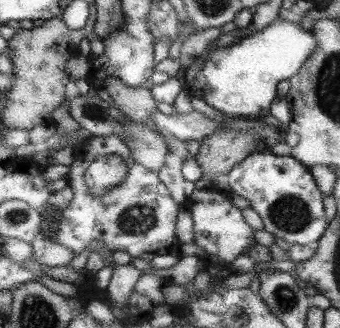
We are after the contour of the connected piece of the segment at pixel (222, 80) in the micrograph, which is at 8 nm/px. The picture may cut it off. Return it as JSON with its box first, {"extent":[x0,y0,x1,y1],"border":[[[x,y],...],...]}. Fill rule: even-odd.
{"extent":[185,17,317,117],"border":[[[278,17],[263,30],[246,35],[235,44],[209,51],[193,81],[185,83],[185,89],[190,98],[199,98],[225,117],[269,116],[277,84],[297,74],[317,48],[314,31],[304,31],[299,24]]]}

